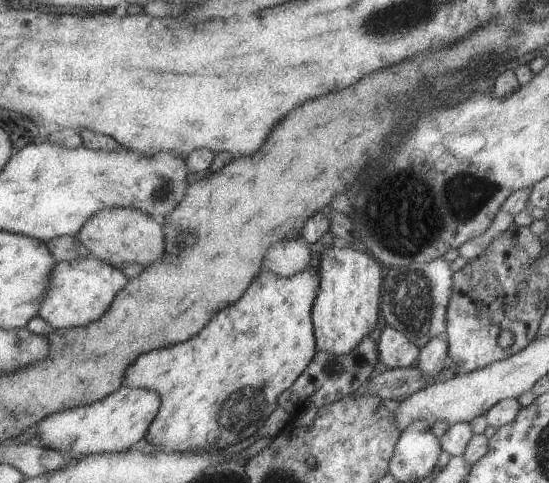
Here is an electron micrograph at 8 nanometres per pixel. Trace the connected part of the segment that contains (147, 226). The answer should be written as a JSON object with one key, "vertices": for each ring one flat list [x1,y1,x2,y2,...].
{"vertices":[[105,208,94,215,77,237,95,257,120,268,123,263,138,263,143,267,159,263,165,255,164,227,148,213,135,208]]}

